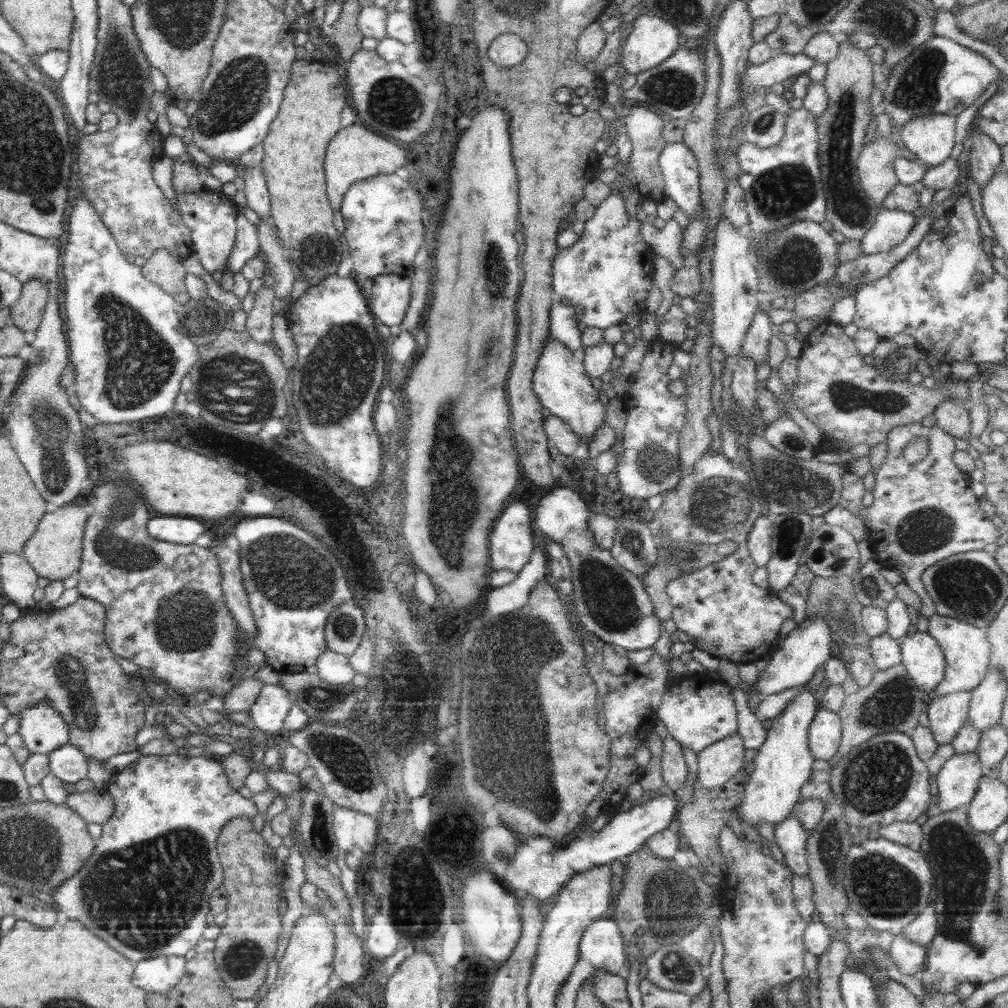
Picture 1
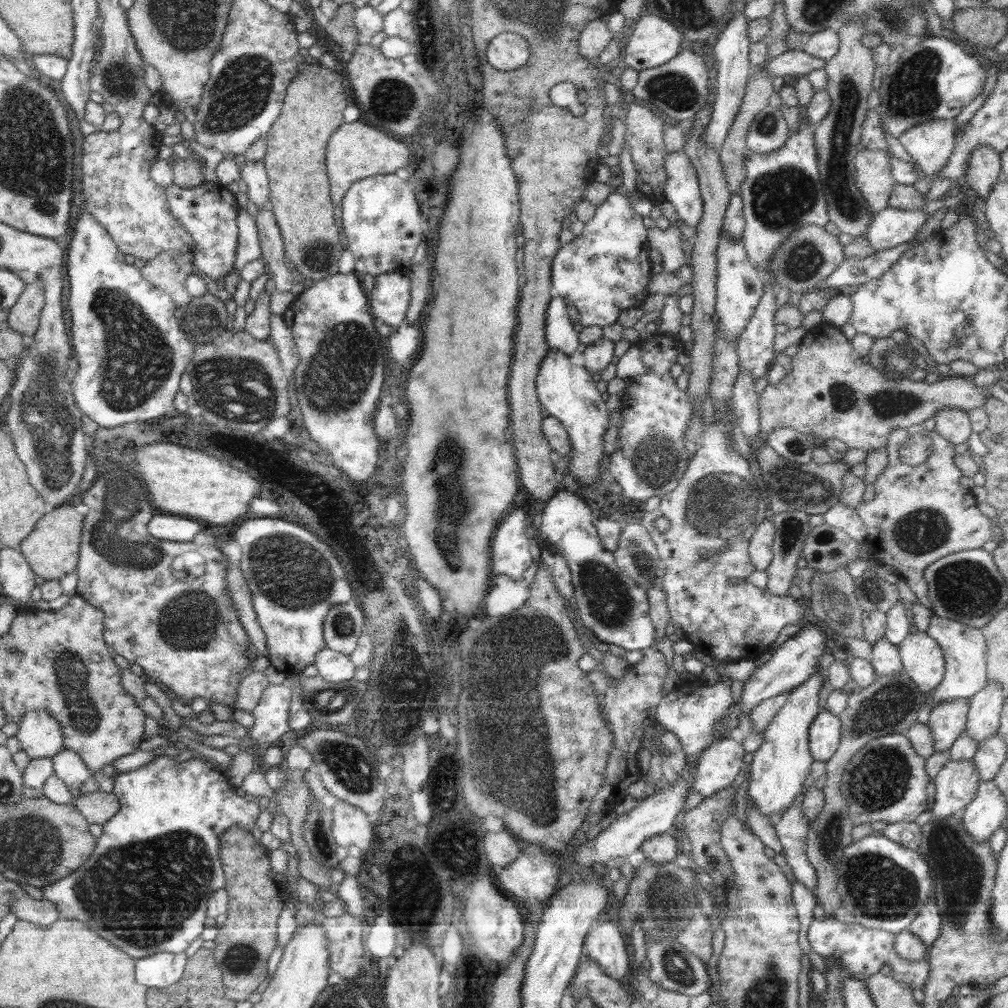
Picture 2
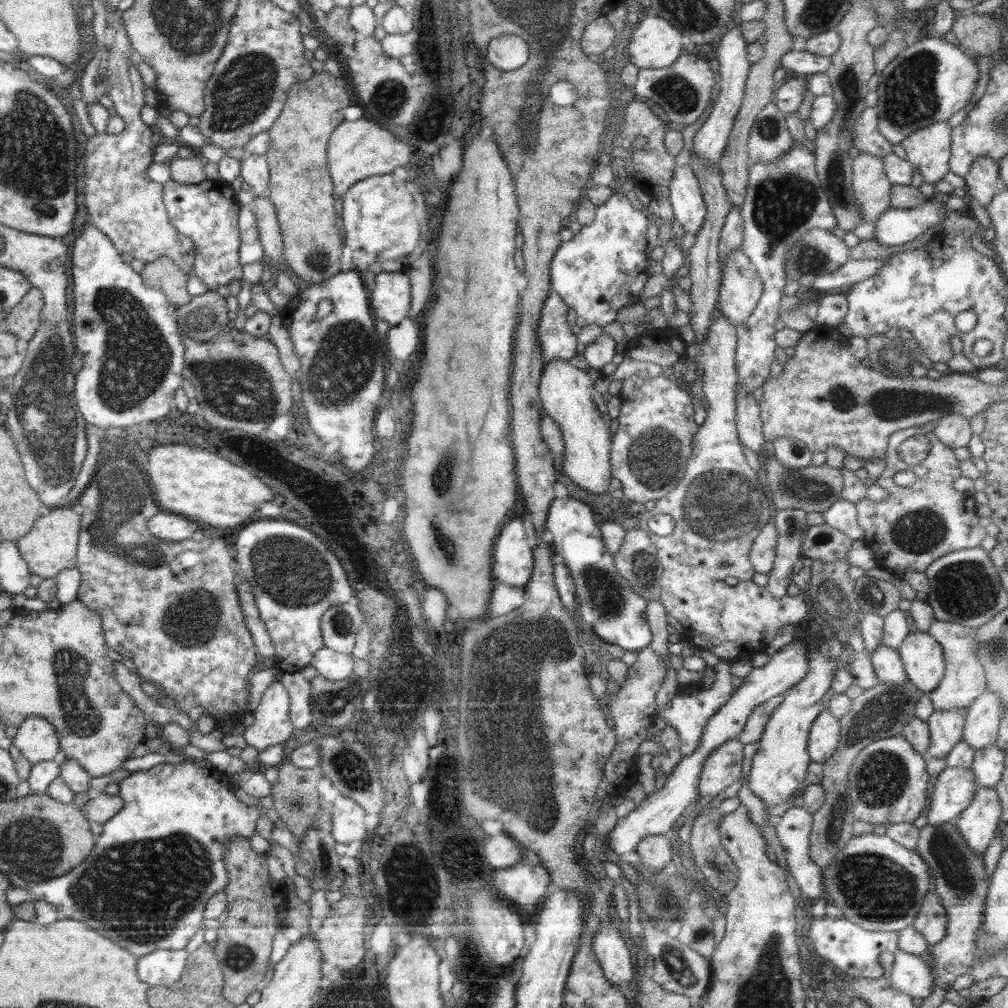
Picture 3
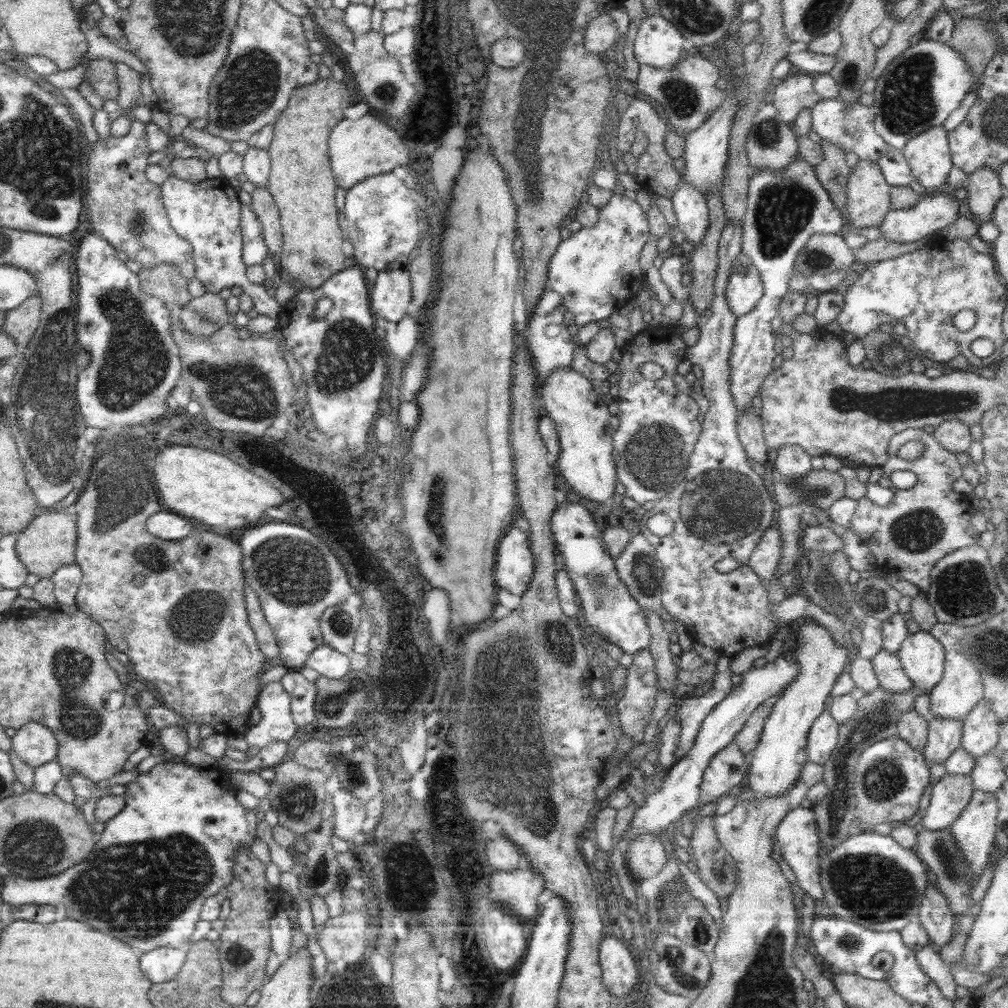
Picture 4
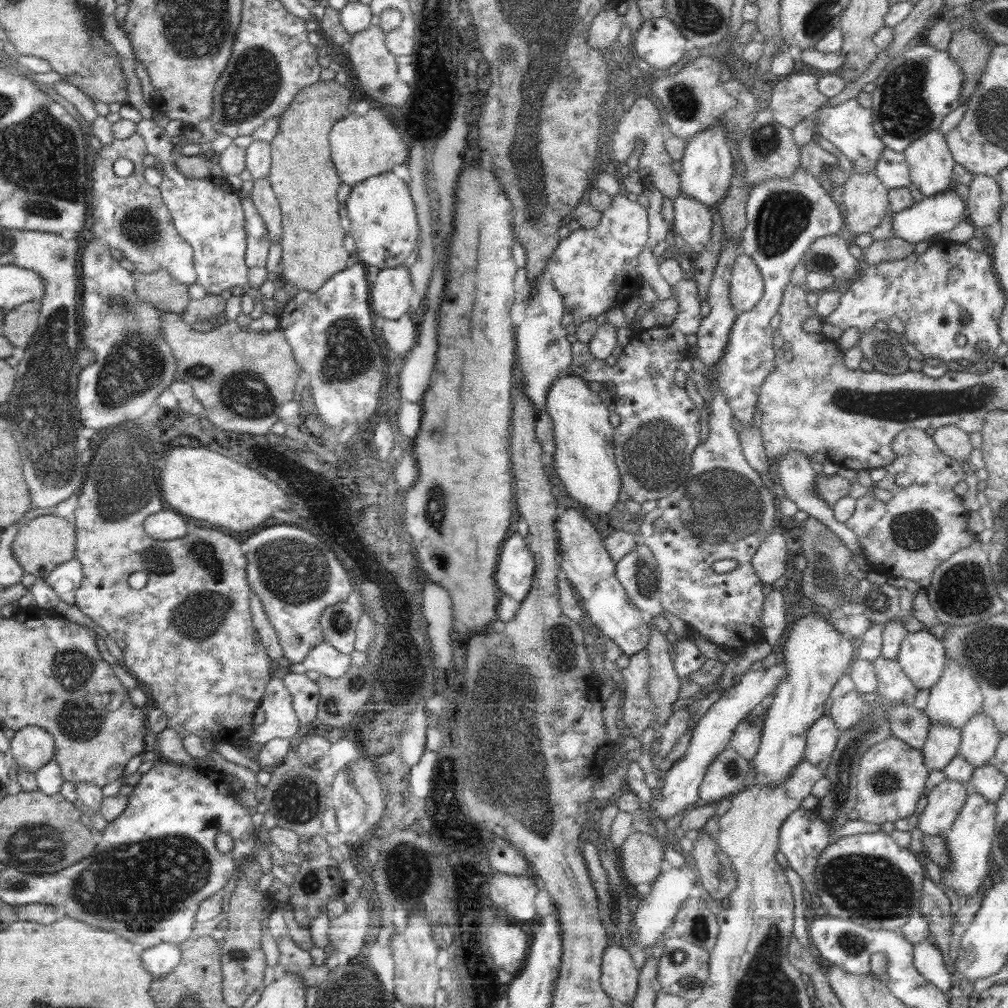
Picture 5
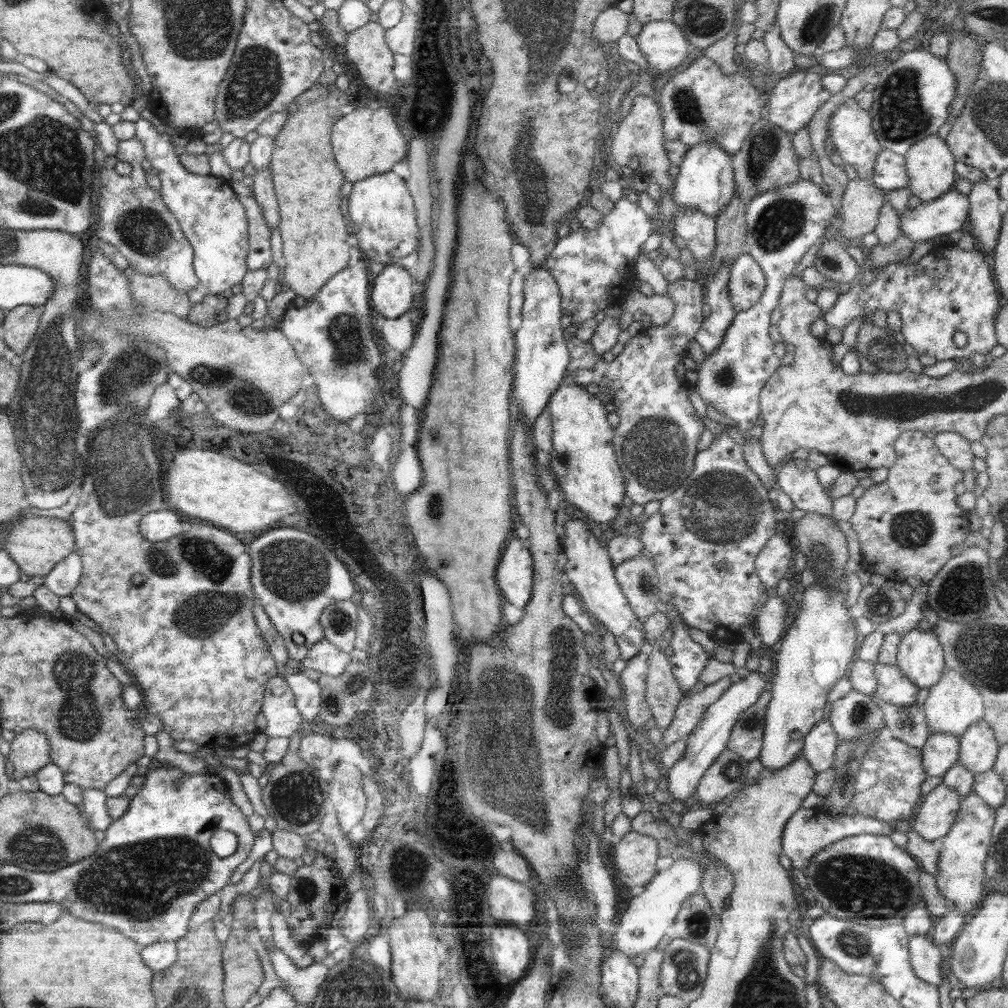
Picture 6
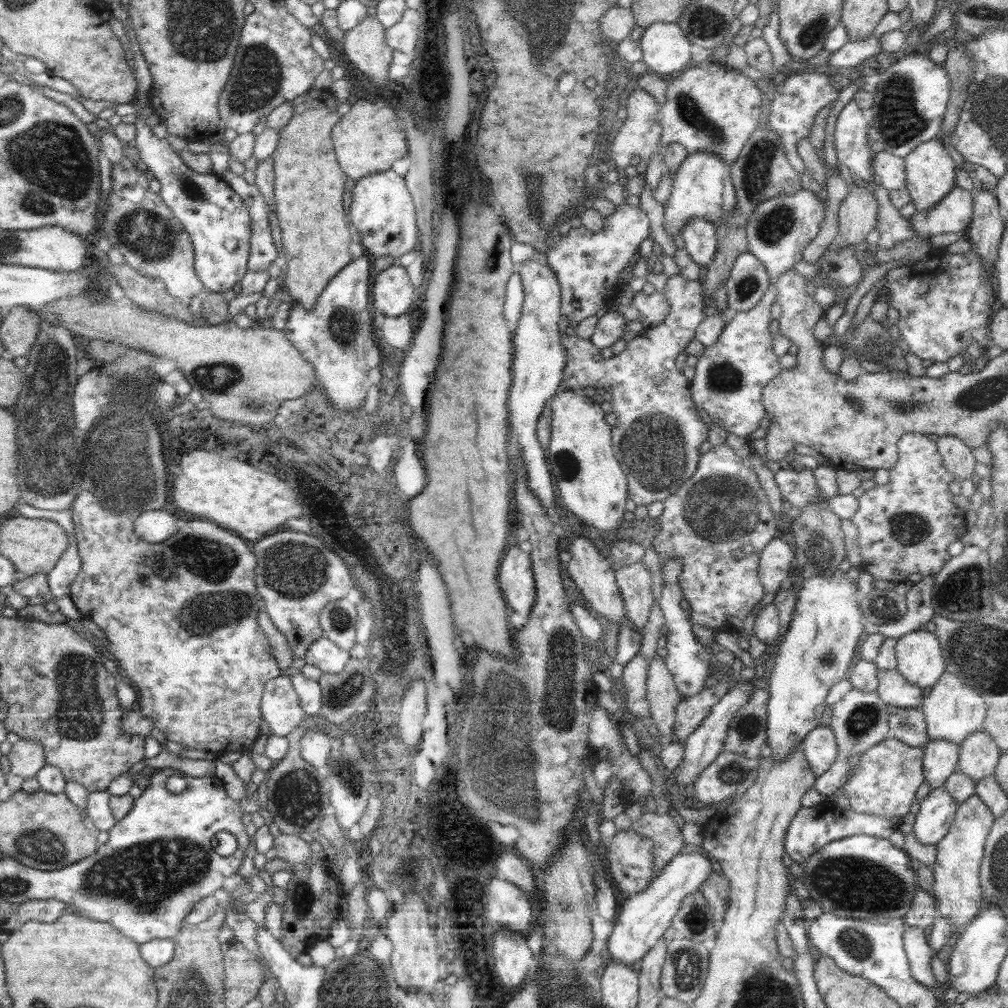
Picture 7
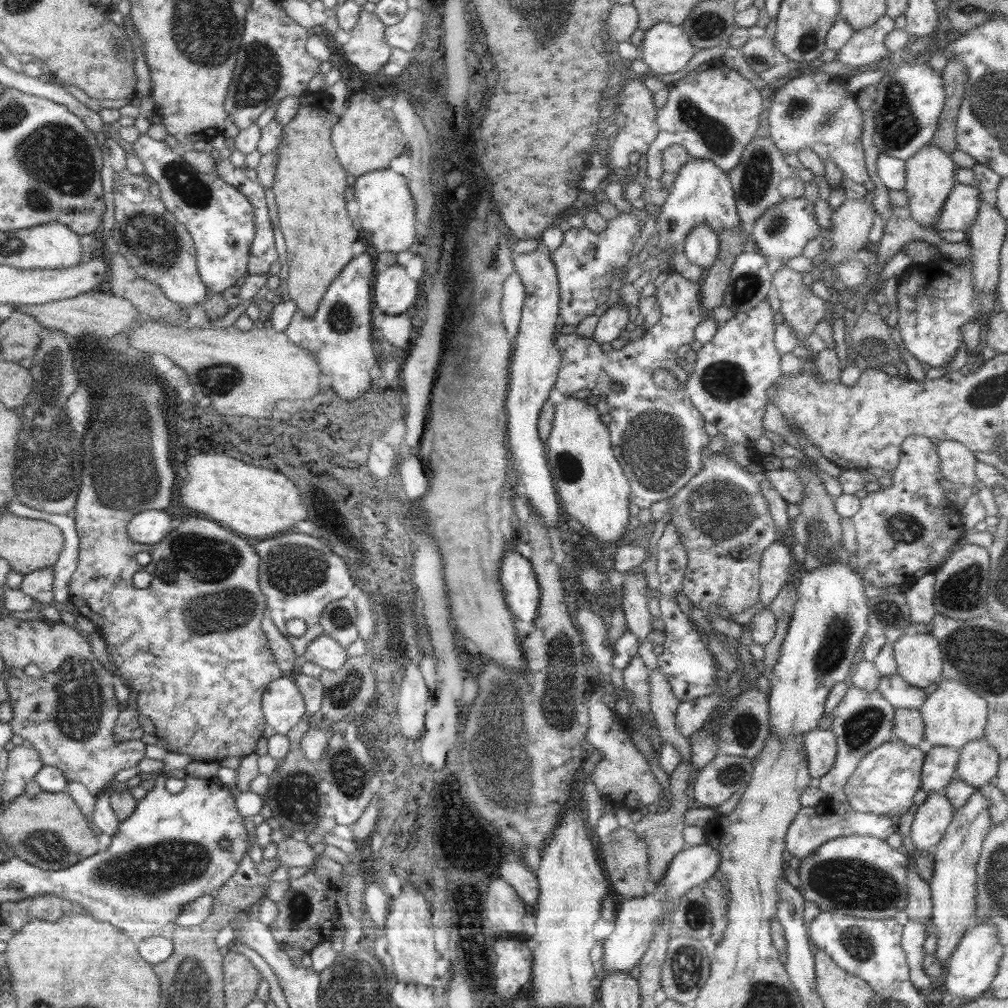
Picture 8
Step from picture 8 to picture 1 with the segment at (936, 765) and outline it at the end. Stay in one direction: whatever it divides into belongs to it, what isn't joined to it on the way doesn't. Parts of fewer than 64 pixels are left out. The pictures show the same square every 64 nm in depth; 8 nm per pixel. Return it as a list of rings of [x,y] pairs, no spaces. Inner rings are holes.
[[[971,692],[938,696],[932,694],[927,708],[931,730],[937,746],[951,744],[958,730],[968,722]]]

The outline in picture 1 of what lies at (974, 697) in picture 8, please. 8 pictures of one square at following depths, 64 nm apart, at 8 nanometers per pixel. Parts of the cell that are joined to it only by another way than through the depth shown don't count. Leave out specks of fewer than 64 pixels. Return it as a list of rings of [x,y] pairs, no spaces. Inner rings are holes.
[[[934,613],[929,617],[927,633],[937,640],[946,661],[944,679],[932,694],[944,696],[974,690],[984,680],[989,668],[991,644],[985,629]]]

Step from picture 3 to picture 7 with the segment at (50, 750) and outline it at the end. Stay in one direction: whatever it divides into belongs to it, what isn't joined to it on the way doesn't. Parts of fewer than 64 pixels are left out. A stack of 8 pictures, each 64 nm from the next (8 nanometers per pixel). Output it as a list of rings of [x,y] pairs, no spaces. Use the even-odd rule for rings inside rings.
[[[21,738],[12,744],[9,755],[10,771],[5,775],[6,785],[11,794],[18,792],[24,780],[35,778],[38,771],[46,764],[42,744],[32,738]]]

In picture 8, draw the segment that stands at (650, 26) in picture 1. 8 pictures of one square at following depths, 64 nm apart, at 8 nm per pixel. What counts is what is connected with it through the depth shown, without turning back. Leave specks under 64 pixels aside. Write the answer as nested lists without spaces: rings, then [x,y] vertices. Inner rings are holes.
[[[670,23],[654,24],[645,31],[640,46],[640,59],[648,66],[648,71],[658,77],[682,70],[697,48],[690,42],[681,25]]]

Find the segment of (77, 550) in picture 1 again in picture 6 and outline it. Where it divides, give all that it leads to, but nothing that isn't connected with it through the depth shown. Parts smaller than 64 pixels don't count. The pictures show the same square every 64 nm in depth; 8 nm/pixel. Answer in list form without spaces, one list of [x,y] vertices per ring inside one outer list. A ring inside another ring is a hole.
[[[23,515],[2,529],[1,544],[4,546],[4,550],[18,565],[20,571],[30,577],[45,577],[56,563],[64,560],[68,553],[72,553],[75,550],[75,540],[71,526],[66,526],[66,522],[62,522],[58,518],[48,518],[46,516],[28,517]]]

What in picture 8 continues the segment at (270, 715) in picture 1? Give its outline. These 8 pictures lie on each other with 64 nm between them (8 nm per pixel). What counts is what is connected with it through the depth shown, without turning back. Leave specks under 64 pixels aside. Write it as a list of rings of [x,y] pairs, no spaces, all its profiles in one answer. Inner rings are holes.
[[[282,674],[267,684],[261,696],[261,707],[267,724],[281,735],[288,734],[300,719],[307,716],[304,697],[293,675]]]

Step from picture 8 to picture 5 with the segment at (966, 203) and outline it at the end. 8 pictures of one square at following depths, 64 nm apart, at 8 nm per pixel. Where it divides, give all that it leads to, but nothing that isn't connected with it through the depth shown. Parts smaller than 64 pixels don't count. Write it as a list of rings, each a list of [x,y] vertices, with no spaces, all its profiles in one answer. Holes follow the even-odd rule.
[[[949,189],[936,196],[923,197],[922,200],[915,201],[910,208],[905,208],[902,212],[894,212],[892,227],[894,227],[894,236],[917,243],[926,238],[944,238],[962,220],[968,220],[966,202],[962,201],[955,190]]]

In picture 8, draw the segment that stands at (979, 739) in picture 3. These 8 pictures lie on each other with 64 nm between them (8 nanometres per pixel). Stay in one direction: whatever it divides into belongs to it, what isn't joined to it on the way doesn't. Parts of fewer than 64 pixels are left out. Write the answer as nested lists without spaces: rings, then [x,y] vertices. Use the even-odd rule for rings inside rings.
[[[985,738],[972,740],[959,751],[956,776],[975,789],[982,788],[994,780],[999,760],[996,750]]]

